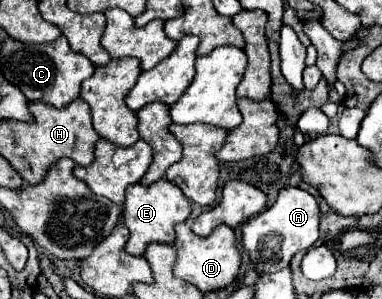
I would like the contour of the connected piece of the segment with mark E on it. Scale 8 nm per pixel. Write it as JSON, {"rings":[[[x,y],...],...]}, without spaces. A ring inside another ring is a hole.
{"rings":[[[161,179],[149,187],[143,187],[141,183],[131,185],[125,195],[123,203],[123,217],[125,227],[131,231],[131,237],[125,245],[125,251],[129,255],[141,257],[151,243],[173,243],[175,241],[175,225],[185,223],[191,215],[191,203],[183,195],[183,191],[169,183],[167,179]]]}

